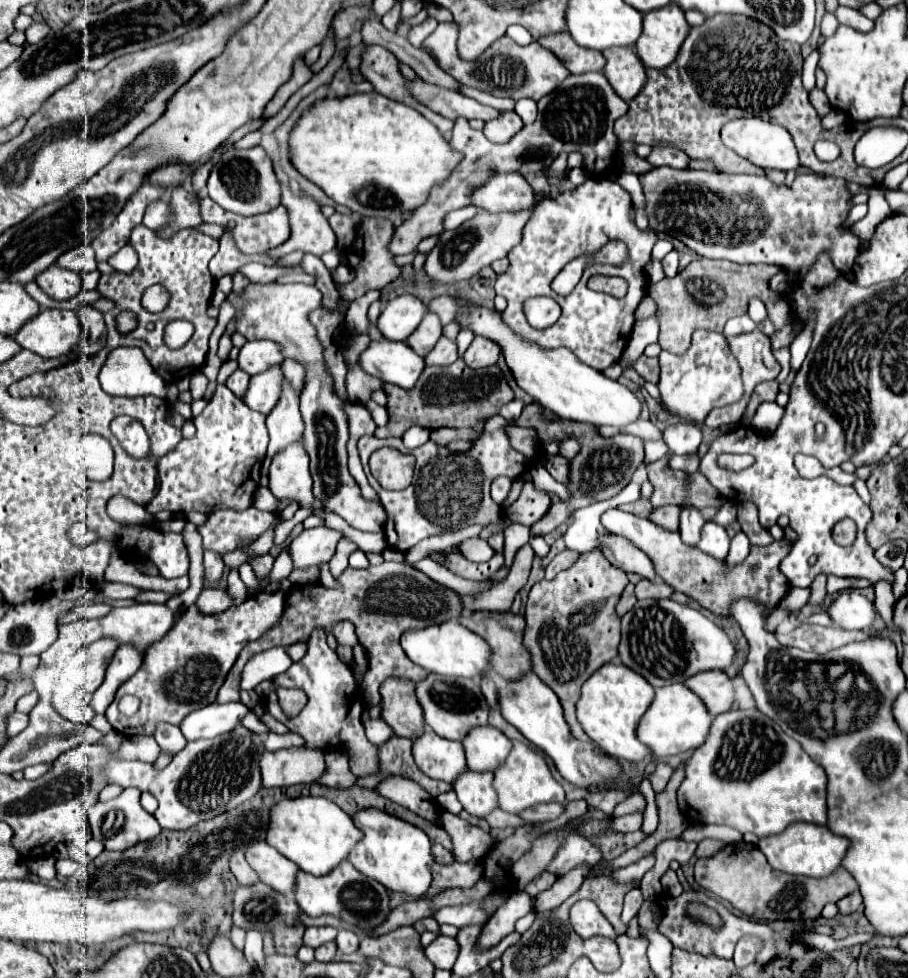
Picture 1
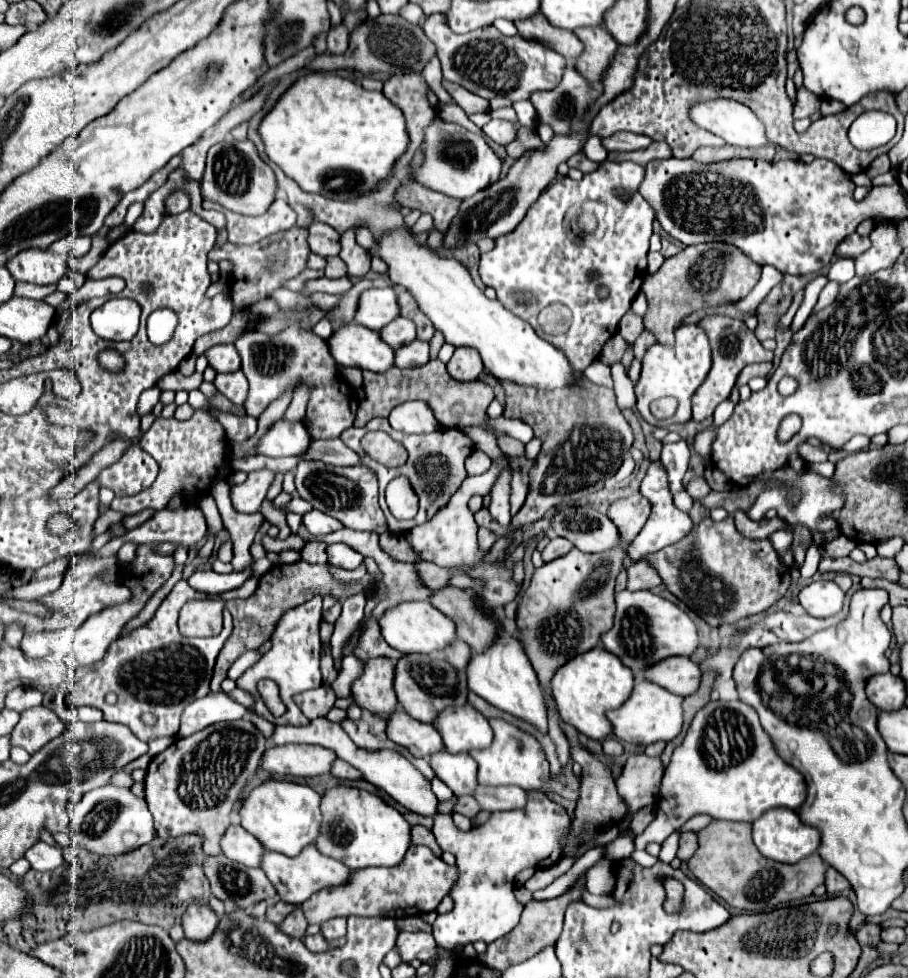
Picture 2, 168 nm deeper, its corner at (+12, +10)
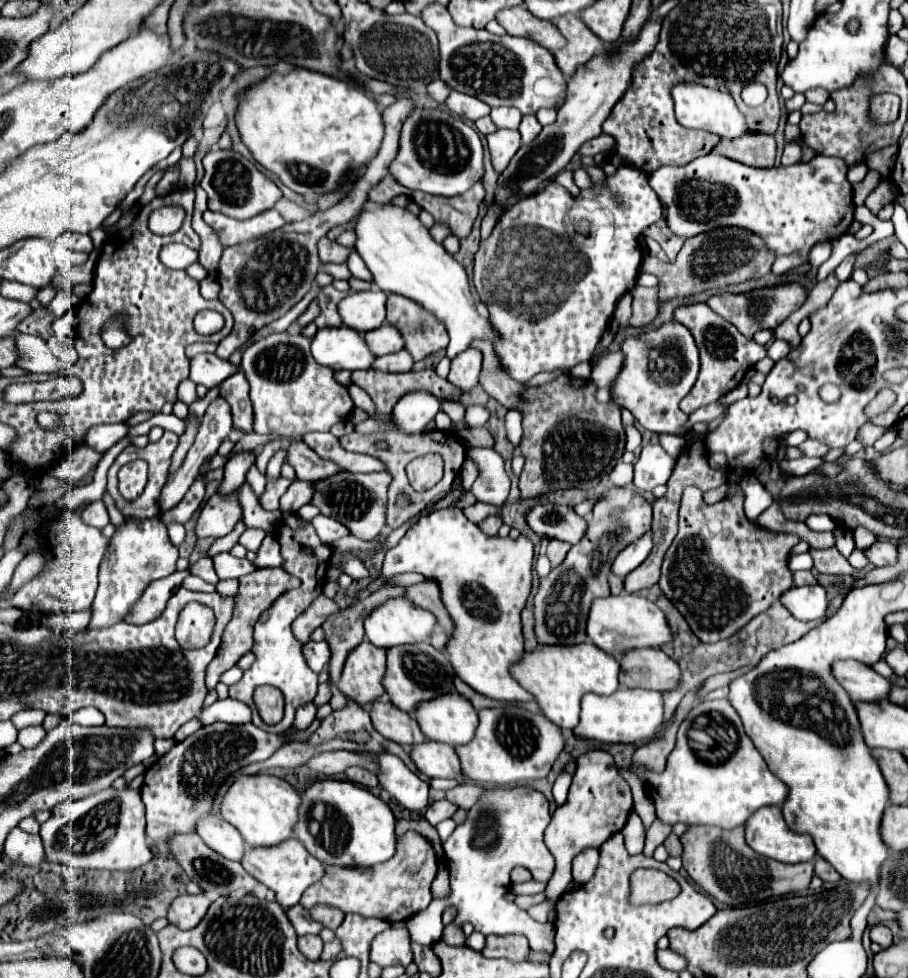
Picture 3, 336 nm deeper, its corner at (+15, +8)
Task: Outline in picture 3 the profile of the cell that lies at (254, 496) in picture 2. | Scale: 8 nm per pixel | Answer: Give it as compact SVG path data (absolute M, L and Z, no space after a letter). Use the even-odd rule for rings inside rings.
M239 490L227 496L213 494L207 500L205 508L201 510L201 516L197 522L197 536L221 538L229 534L241 518L243 514L241 514L241 504L239 504Z

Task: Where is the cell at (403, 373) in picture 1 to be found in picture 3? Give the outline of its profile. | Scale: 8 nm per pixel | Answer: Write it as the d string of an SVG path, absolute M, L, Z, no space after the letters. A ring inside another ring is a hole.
M349 326L321 328L311 342L313 358L331 370L371 368L375 354L365 346L365 336Z

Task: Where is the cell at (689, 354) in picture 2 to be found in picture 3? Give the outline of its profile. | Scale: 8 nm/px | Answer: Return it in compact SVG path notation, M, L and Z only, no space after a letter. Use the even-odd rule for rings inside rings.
M673 320L653 332L627 338L621 344L621 352L625 354L625 364L611 388L613 402L627 408L635 420L651 432L679 432L687 422L687 414L679 410L679 402L693 388L699 374L699 350L691 332ZM663 410L667 414L663 414Z

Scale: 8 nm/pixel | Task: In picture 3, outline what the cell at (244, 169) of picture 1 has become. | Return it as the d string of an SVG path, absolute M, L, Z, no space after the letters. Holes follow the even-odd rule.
M221 148L209 150L203 158L203 168L205 178L201 186L209 194L207 204L209 210L213 212L221 212L237 220L247 220L273 208L275 202L281 198L281 190L277 188L277 184L271 178L267 178L251 160L243 158L235 150L221 150Z

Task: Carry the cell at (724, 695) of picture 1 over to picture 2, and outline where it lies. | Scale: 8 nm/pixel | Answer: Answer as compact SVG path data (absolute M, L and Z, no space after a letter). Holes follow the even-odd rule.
M672 656L672 658L660 660L642 672L644 680L652 680L654 684L678 696L694 694L700 686L700 676L702 674L698 664L684 656Z

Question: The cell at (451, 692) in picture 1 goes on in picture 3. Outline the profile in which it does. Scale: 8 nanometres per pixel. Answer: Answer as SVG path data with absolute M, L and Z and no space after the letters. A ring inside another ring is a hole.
M429 642L413 646L395 646L387 652L387 674L383 678L383 686L389 694L389 700L407 714L413 714L413 710L425 700L433 700L453 692L453 680L455 670L449 662L449 656L445 652L435 650Z

